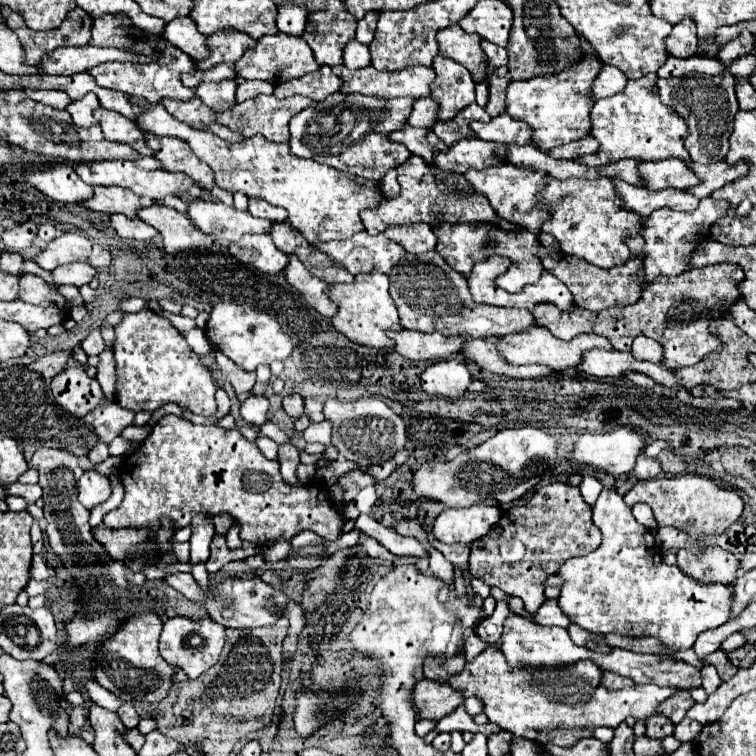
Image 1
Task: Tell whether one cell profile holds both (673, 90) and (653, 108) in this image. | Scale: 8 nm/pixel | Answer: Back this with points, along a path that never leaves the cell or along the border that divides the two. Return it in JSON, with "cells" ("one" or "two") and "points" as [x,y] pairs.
{"cells":"two","points":[[659,78],[656,85],[662,103],[682,117],[689,127],[689,136],[684,145],[687,149],[687,154],[689,154],[690,161]]}

